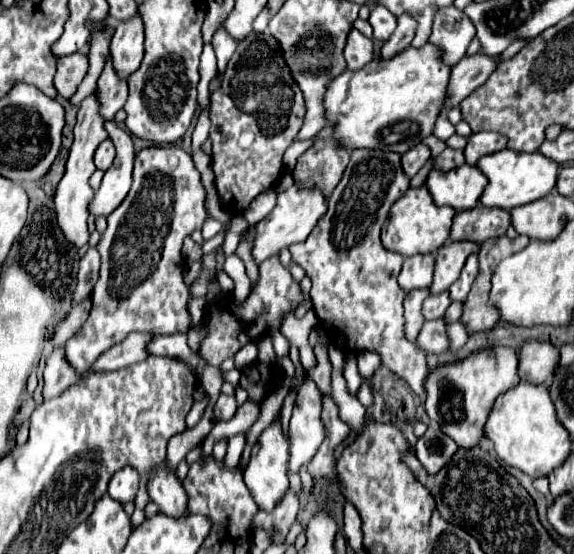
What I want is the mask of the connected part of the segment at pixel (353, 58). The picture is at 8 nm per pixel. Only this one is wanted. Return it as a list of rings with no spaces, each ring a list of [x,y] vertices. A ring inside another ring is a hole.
[[[351,30],[347,36],[347,44],[343,50],[345,62],[349,70],[359,70],[359,66],[365,66],[373,58],[373,42],[365,38],[359,30]]]

